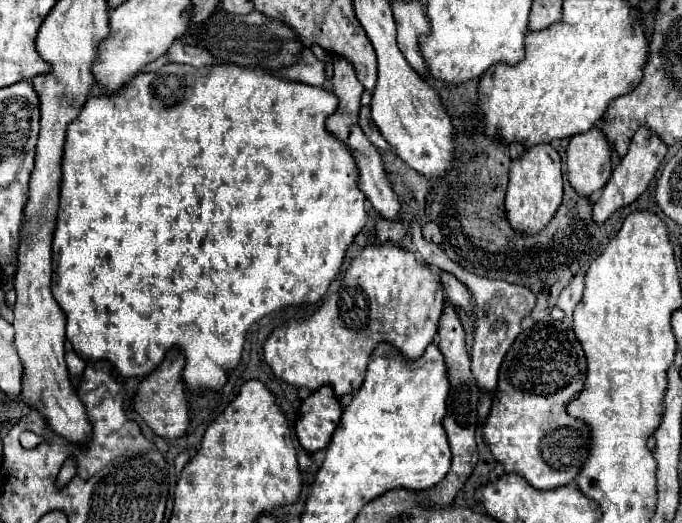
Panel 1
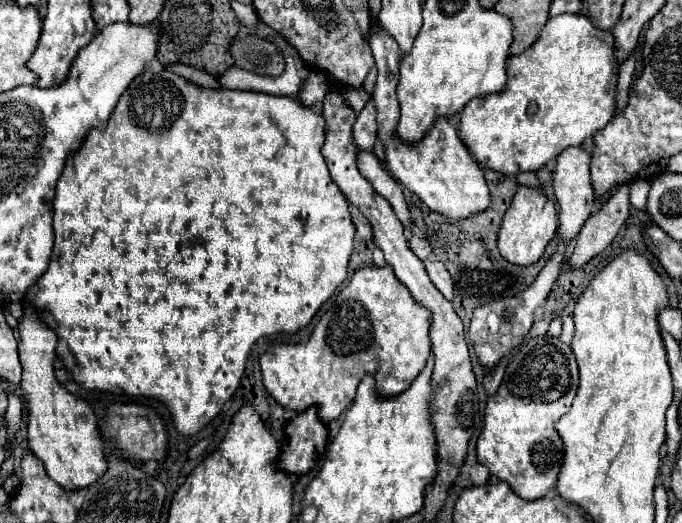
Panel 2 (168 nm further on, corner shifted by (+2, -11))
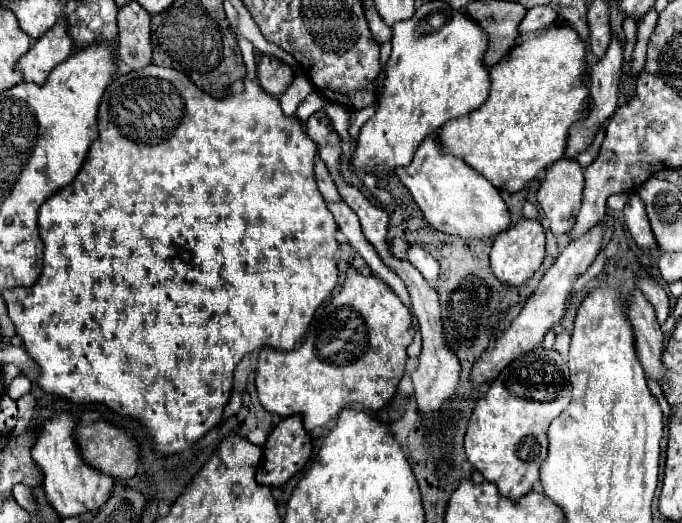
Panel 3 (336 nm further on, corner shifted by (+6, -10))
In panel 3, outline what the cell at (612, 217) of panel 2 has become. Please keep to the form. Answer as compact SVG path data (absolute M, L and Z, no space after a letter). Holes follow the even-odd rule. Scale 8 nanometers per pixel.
M600 221L598 225L594 225L590 231L586 231L586 235L572 239L564 251L558 255L558 259L554 261L554 265L546 271L546 275L542 277L538 289L528 297L528 301L524 303L522 311L512 319L512 323L496 337L496 347L494 351L486 351L478 363L472 369L472 379L476 385L482 385L488 379L494 379L508 363L512 363L514 359L518 359L520 355L524 355L526 351L532 351L546 335L546 331L560 321L560 317L564 315L564 305L566 299L572 291L574 281L578 279L580 273L584 273L596 259L596 255L602 249L602 241L604 241L604 233L606 233L606 221Z

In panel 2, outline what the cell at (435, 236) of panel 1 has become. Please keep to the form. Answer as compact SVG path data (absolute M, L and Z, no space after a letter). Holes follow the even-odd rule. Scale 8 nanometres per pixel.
M410 236L408 238L408 248L420 258L420 260L428 260L432 256L432 248L428 244L428 240L420 238L420 236Z

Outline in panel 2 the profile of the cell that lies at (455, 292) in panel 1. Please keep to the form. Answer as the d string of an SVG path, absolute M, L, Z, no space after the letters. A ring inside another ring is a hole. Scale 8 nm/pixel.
M426 262L426 272L428 272L428 278L432 280L432 284L444 294L444 298L452 300L454 284L452 284L452 278L450 278L448 270L444 268L444 264L442 262Z

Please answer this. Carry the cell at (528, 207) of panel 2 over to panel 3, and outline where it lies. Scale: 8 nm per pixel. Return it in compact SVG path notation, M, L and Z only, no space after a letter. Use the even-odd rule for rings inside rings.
M528 217L520 219L508 231L500 233L494 239L494 245L490 251L490 265L494 275L512 287L524 285L534 275L534 271L542 265L544 245L546 245L546 229L540 223L540 219L528 219Z

